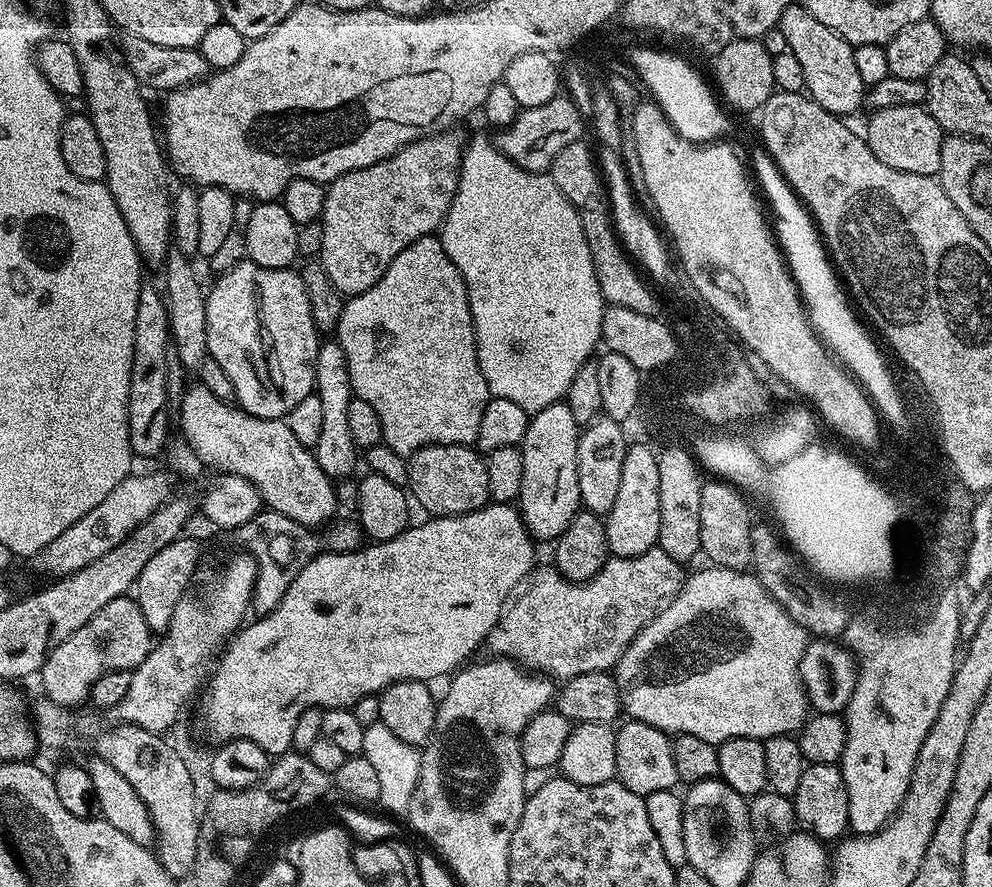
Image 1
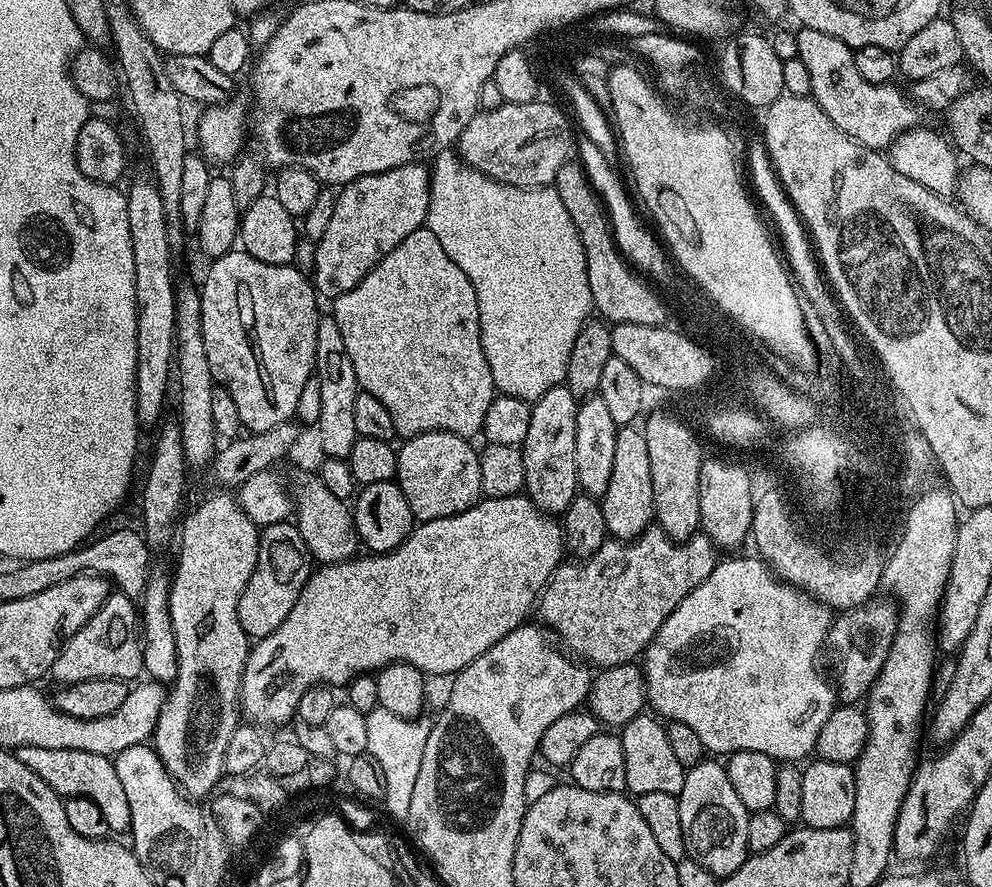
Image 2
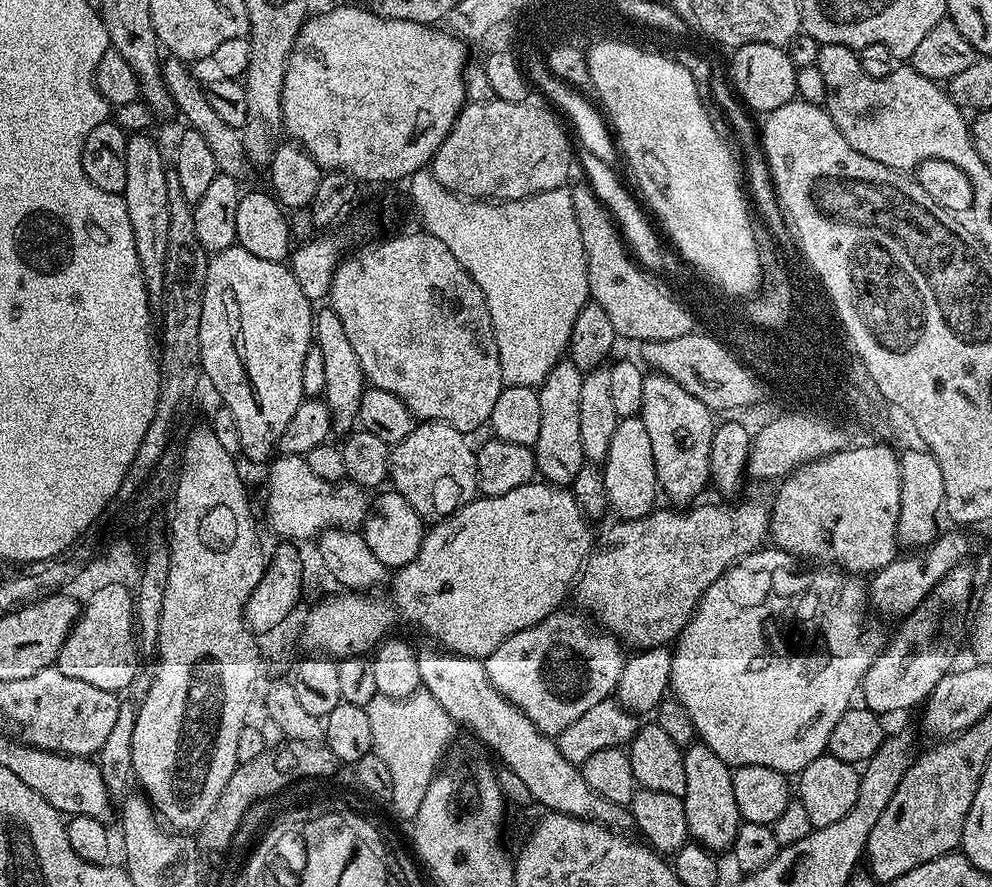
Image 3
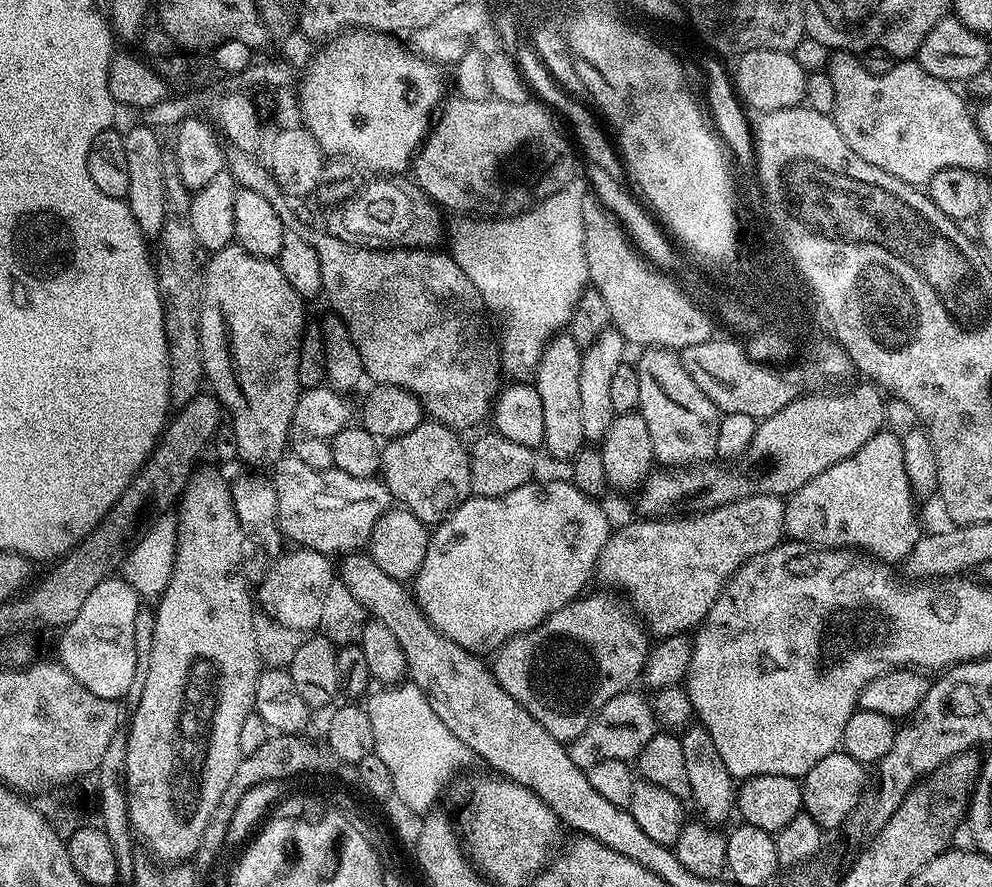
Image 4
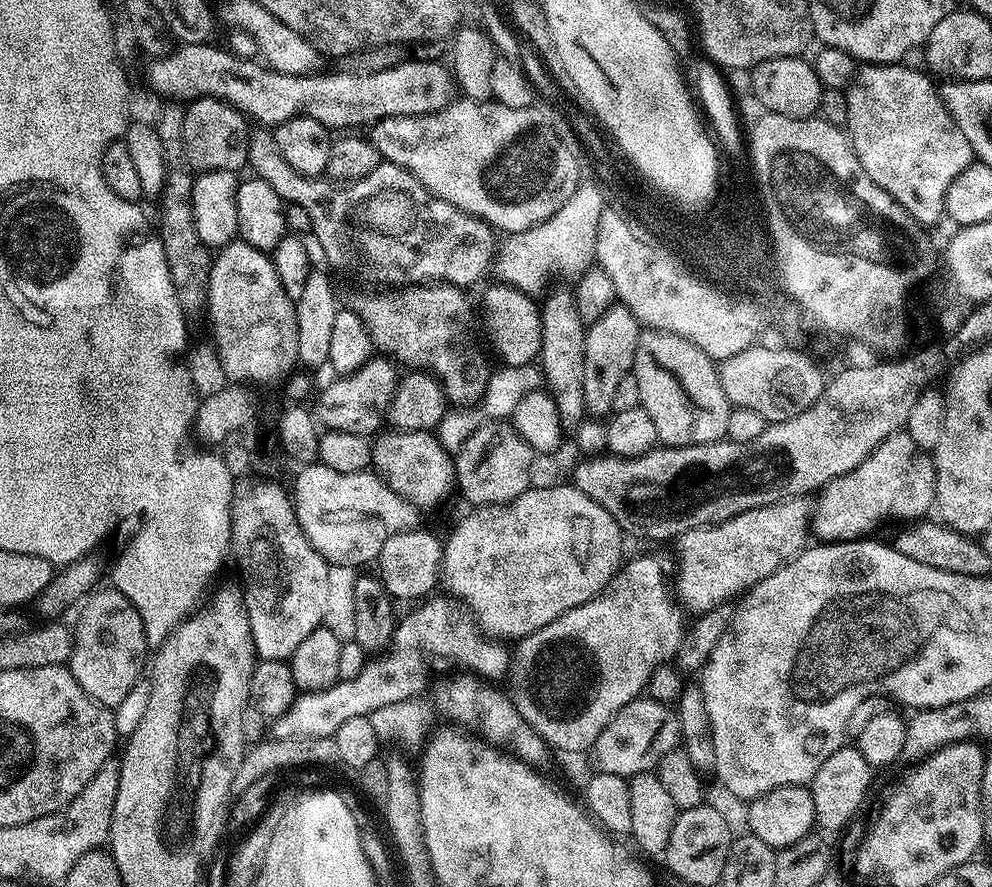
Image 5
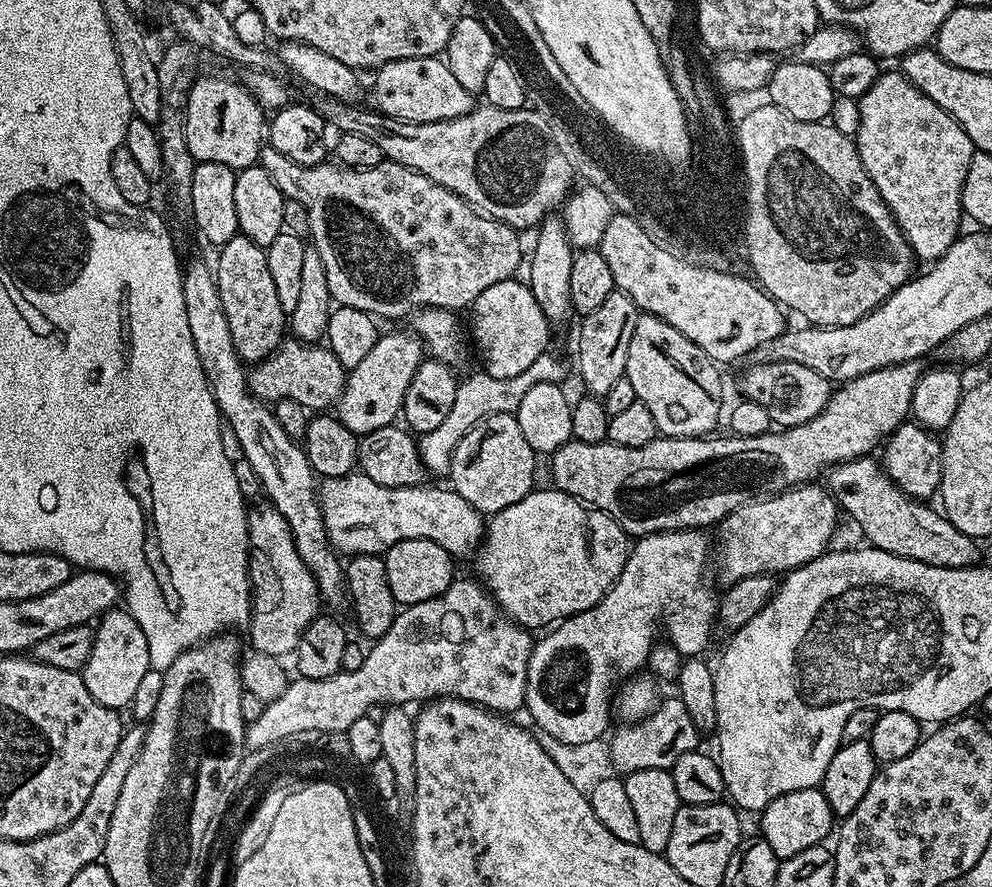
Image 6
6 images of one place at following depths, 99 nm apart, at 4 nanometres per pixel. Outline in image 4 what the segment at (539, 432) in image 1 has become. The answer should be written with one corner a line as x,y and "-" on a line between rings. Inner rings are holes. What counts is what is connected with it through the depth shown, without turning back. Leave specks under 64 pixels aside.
557,334
542,350
542,358
534,373
538,398
542,398
542,415
546,434
543,447
564,462
571,461
586,441
582,434
582,414
579,411
578,377
582,374
582,345
567,334

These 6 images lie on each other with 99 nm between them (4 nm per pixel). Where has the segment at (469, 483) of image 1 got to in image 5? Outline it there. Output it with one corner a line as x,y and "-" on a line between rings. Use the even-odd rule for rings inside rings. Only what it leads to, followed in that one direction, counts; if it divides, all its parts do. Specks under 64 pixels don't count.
388,430
372,440
372,468
377,476
417,510
436,508
456,488
456,465
432,432

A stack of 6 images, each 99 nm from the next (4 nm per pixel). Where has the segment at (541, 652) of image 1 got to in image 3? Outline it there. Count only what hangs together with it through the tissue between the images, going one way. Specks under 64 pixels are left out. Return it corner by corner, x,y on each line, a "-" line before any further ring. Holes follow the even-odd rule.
752,500
746,501
745,504
736,505
732,505
732,502
720,503
724,504
697,503
687,510
672,510
676,512
659,512
659,510
653,510
649,512
647,516
643,516
637,520
620,520
616,522
613,528
606,529
604,537
602,537
601,540
599,537
598,543
593,547
592,551
588,553
588,559
585,560
584,567
581,568
580,575
575,581
574,596
576,592
576,600
581,604
579,607
588,614
596,612
597,621
595,620
595,623
599,625
603,631
615,636
621,645
627,646
629,649
632,647
632,650
647,650
649,648
662,648
671,645
676,637
679,636
680,631
688,625
690,617
696,613
696,607
700,605
702,594
706,594
708,587
714,582
718,582
718,578
730,565
736,563
736,561
742,559
742,557
747,556
749,552
757,551
757,549
769,539
768,514
770,508
767,503
755,504

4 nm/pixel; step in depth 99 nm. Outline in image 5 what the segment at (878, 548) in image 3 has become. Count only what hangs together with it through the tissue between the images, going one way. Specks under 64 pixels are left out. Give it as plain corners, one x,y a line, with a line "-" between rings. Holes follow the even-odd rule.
901,430
890,434
890,438
883,440
854,470
825,484
815,500
810,512
810,532
817,541
868,538
887,520
916,522
933,511
936,465
933,457
925,454
906,430

